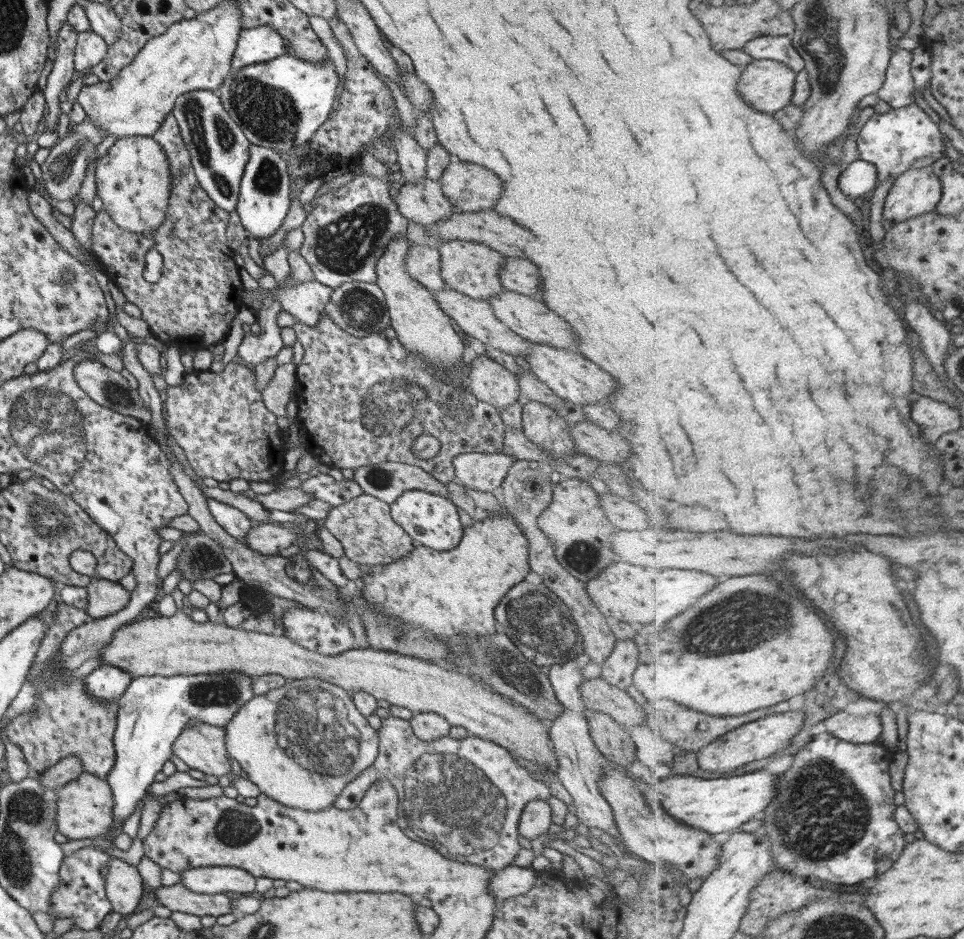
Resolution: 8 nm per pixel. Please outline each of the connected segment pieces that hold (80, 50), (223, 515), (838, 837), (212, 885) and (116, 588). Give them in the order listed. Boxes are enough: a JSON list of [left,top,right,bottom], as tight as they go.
[[74,30,106,72],[206,499,250,544],[761,732,907,884],[177,867,255,894],[84,576,130,619]]

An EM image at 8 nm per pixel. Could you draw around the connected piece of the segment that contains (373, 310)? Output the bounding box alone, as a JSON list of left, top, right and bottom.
[323,282,389,338]

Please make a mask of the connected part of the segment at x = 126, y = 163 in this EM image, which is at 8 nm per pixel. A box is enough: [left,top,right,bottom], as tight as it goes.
[94,137,172,235]

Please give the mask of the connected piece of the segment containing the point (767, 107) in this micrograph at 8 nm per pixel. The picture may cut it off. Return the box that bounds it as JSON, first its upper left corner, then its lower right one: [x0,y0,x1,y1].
[738,60,797,114]

